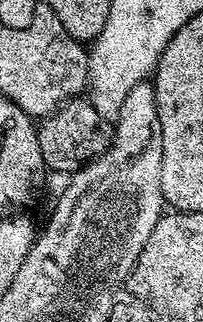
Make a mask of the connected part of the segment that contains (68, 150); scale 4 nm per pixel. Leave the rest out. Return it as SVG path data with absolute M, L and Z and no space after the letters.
M76 98L69 100L55 109L49 116L42 117L39 129L39 145L41 146L41 158L48 169L55 172L67 172L74 174L88 164L96 160L111 144L113 128L108 121L97 114L90 99Z

